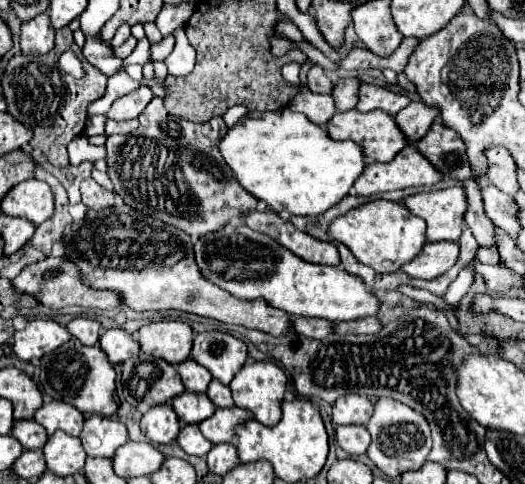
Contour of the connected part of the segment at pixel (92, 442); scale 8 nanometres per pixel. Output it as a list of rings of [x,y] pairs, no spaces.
[[[93,415],[85,421],[79,439],[85,453],[91,457],[113,457],[115,449],[129,441],[127,427],[123,427],[121,421],[99,415]]]

